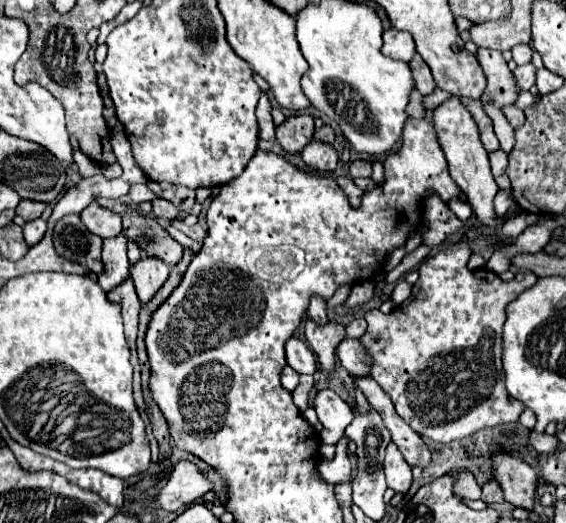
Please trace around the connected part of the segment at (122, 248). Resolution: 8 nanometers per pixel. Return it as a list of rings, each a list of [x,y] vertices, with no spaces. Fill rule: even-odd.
[[[117,235],[103,239],[103,273],[99,275],[99,285],[109,291],[129,277],[129,259],[127,259],[127,239]]]

